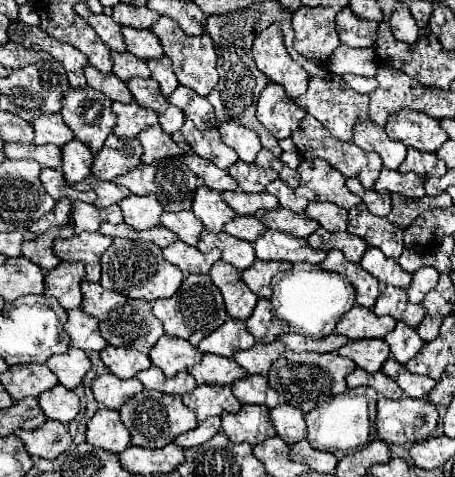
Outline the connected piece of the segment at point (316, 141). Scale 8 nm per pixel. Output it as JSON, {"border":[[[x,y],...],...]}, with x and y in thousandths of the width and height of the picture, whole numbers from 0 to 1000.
{"border":[[[673,239],[659,256],[659,268],[642,281],[642,298],[651,302],[655,319],[664,323],[664,331],[708,331],[708,335],[721,335],[738,356],[747,356],[760,373],[769,369],[782,369],[791,373],[791,382],[818,398],[822,394],[822,382],[840,356],[840,331],[835,323],[826,319],[800,319],[791,314],[778,298],[756,298],[756,294],[743,294],[734,289],[690,243]]]}

